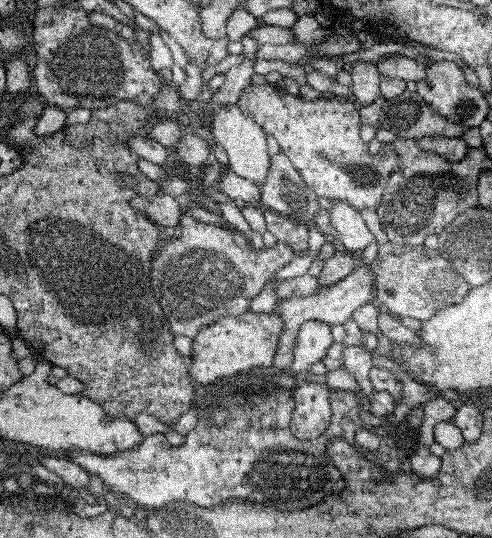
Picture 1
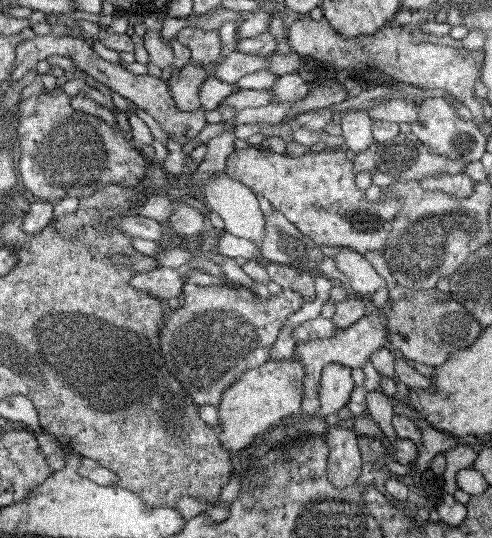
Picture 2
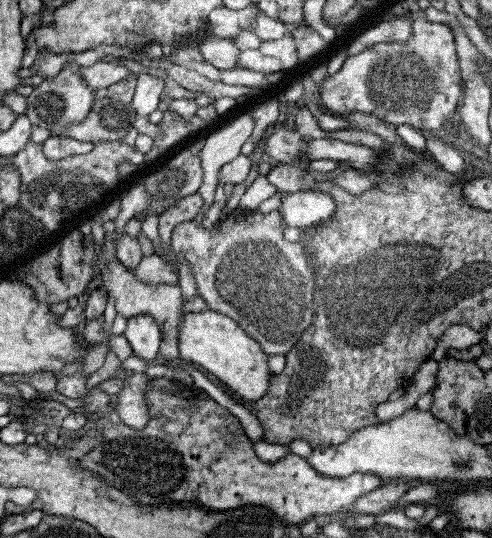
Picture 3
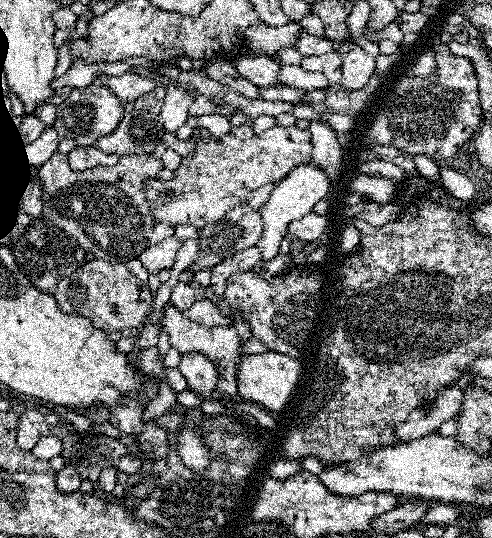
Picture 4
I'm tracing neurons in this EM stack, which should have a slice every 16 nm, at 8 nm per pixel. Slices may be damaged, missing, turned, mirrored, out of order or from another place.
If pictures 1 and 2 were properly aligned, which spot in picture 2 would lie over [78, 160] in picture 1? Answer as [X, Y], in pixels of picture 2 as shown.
[71, 251]

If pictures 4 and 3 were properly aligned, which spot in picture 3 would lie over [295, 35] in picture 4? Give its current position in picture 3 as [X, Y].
[254, 18]

